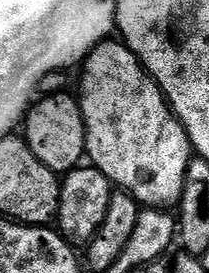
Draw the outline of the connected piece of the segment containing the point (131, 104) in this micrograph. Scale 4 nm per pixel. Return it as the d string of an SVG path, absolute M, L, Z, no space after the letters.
M108 44L95 54L93 64L85 77L87 94L83 97L81 112L83 122L87 125L90 164L100 169L111 180L112 186L131 194L140 206L178 206L183 189L187 186L187 169L193 160L191 140L187 138L183 124L167 104L167 98L163 96L159 84L143 68L139 58L127 48L126 44L115 44Z

